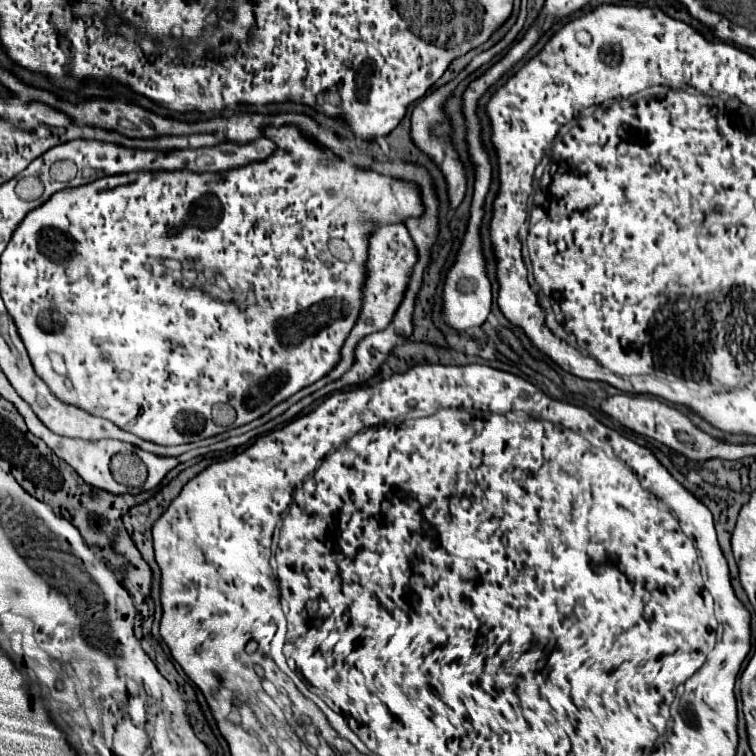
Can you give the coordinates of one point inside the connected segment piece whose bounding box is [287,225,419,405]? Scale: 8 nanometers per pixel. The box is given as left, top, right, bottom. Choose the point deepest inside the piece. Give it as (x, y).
(392, 254)

